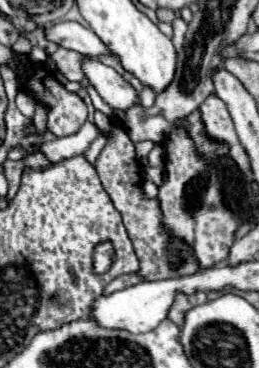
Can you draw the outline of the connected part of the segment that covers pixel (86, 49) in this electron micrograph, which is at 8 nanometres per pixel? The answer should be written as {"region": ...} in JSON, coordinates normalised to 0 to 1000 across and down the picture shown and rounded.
{"region":[[[232,57],[232,63],[185,68],[170,73],[170,95],[185,111],[317,149],[386,155],[394,144],[417,144],[409,122],[371,101],[355,79],[286,57]]]}

